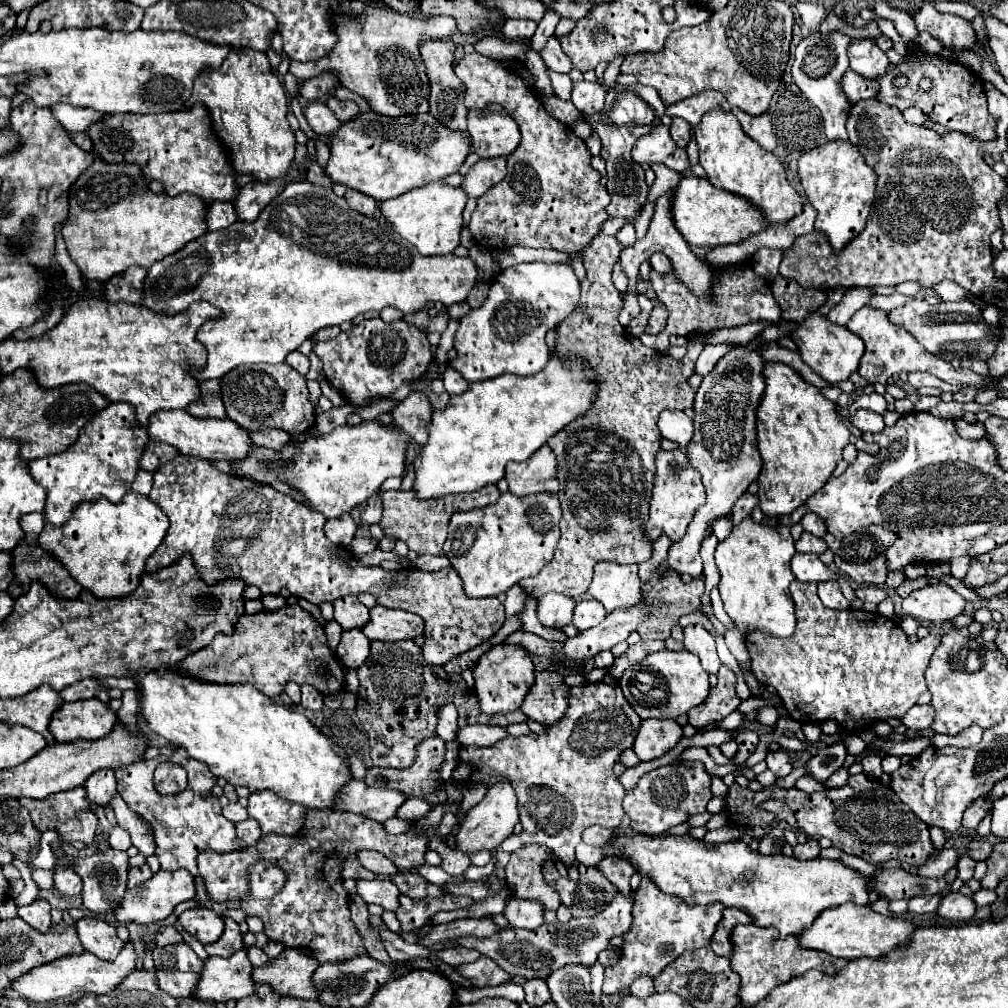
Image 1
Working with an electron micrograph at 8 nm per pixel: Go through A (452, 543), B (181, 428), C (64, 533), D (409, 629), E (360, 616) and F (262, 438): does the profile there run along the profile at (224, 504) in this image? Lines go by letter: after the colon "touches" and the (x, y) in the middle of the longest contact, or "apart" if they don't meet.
A: touches (463, 587)
B: touches (195, 456)
C: touches (166, 532)
D: touches (406, 611)
E: touches (344, 595)
F: apart

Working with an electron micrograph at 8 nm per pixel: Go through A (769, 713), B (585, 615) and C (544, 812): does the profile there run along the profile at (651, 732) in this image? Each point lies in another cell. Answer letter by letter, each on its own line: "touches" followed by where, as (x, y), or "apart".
A: apart
B: apart
C: touches (636, 734)

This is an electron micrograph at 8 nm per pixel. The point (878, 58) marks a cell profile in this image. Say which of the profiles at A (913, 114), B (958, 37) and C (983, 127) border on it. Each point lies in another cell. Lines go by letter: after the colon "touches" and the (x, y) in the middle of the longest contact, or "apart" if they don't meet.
A: apart
B: apart
C: touches (884, 72)

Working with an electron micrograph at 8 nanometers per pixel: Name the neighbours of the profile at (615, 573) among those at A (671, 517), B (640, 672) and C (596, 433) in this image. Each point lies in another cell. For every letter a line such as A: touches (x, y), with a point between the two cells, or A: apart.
A: apart
B: apart
C: touches (607, 560)

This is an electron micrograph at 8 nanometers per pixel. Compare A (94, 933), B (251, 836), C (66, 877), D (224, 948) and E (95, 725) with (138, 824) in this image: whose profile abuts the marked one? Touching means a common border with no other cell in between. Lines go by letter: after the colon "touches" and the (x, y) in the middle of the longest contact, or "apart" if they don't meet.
A: apart
B: apart
C: apart
D: apart
E: apart

